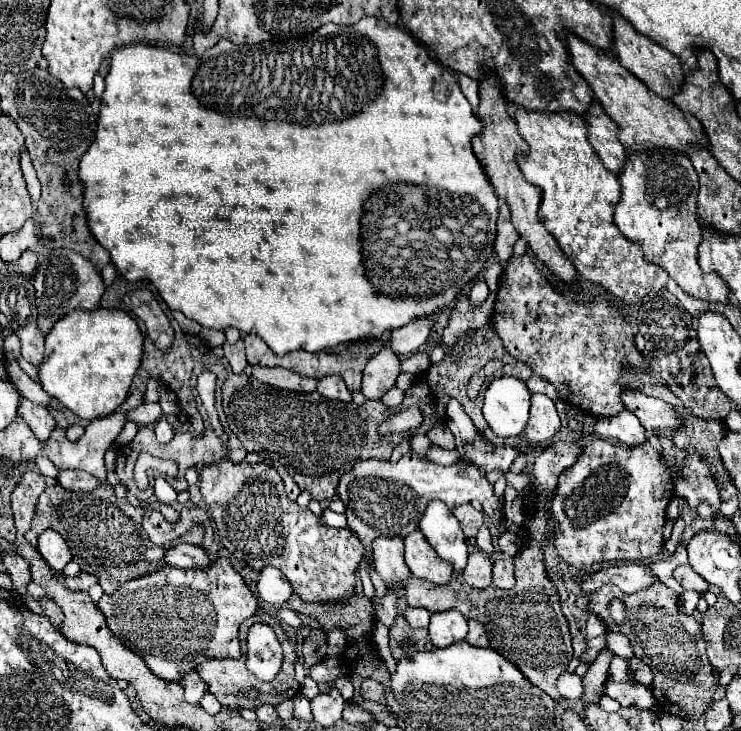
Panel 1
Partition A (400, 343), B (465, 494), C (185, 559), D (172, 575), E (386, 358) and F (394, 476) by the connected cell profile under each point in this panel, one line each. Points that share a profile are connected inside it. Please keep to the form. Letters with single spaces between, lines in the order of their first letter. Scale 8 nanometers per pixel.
A
B F
C
D
E

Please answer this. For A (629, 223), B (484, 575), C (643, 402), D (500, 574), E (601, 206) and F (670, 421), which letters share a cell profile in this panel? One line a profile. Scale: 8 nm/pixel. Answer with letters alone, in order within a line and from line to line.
A
B
C F
D
E

